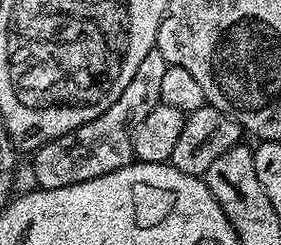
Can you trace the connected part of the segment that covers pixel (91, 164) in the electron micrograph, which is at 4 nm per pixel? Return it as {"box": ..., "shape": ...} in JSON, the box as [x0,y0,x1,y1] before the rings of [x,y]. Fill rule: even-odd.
{"box":[32,47,167,189],"shape":[[[157,47],[148,51],[136,67],[136,75],[132,75],[132,83],[124,87],[120,99],[104,111],[96,119],[44,143],[32,154],[32,164],[36,183],[40,189],[55,189],[56,187],[72,187],[76,183],[88,183],[88,179],[96,179],[100,175],[108,175],[135,160],[132,139],[136,127],[144,123],[144,118],[152,107],[160,104],[160,86],[164,79],[167,63],[164,55],[160,55]]]}

